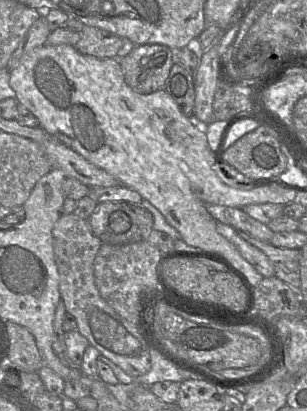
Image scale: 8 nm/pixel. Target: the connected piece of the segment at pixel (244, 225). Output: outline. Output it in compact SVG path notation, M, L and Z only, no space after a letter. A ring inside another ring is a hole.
M206 204L206 209L217 221L232 226L236 231L243 231L263 242L270 242L274 232L260 221L252 218L242 208Z

